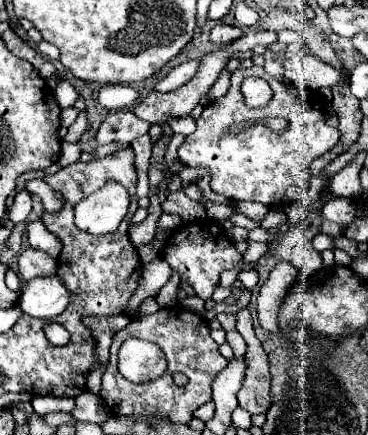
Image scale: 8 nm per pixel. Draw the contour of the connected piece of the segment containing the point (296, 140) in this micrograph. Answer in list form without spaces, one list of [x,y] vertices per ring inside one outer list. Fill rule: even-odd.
[[[264,67],[236,69],[232,73],[230,91],[206,105],[196,121],[196,131],[186,137],[178,149],[178,157],[188,167],[206,167],[214,193],[234,201],[258,201],[264,205],[294,203],[296,193],[308,193],[310,189],[310,163],[322,153],[330,151],[340,141],[340,131],[330,127],[324,119],[324,103],[316,91],[308,91],[302,97],[298,89],[292,89],[272,79]],[[244,77],[262,77],[270,83],[274,97],[264,109],[250,109],[242,101],[240,83]],[[268,117],[286,117],[290,121],[284,133],[274,133],[264,121]],[[232,125],[242,125],[238,133],[230,133]]]

